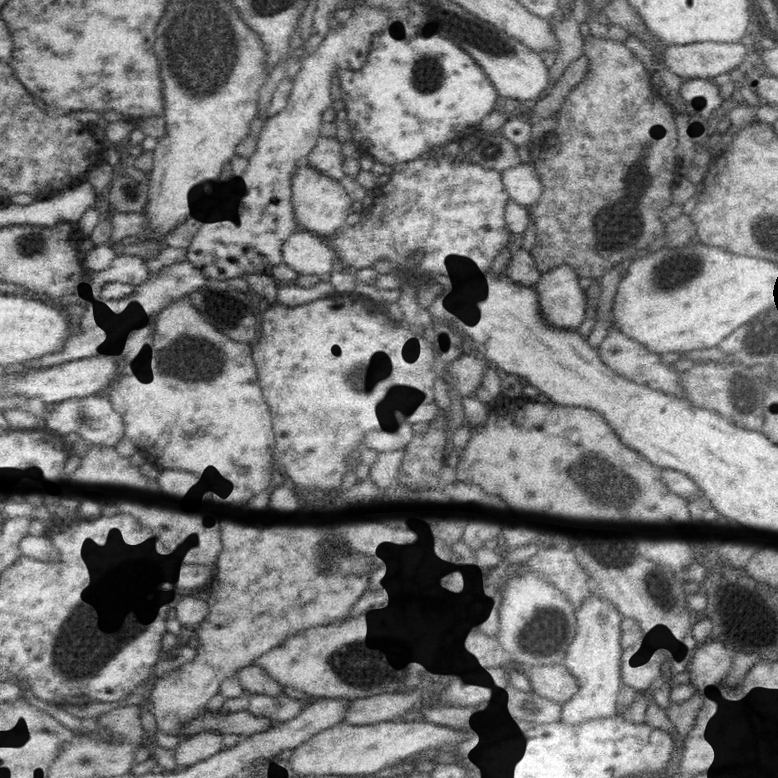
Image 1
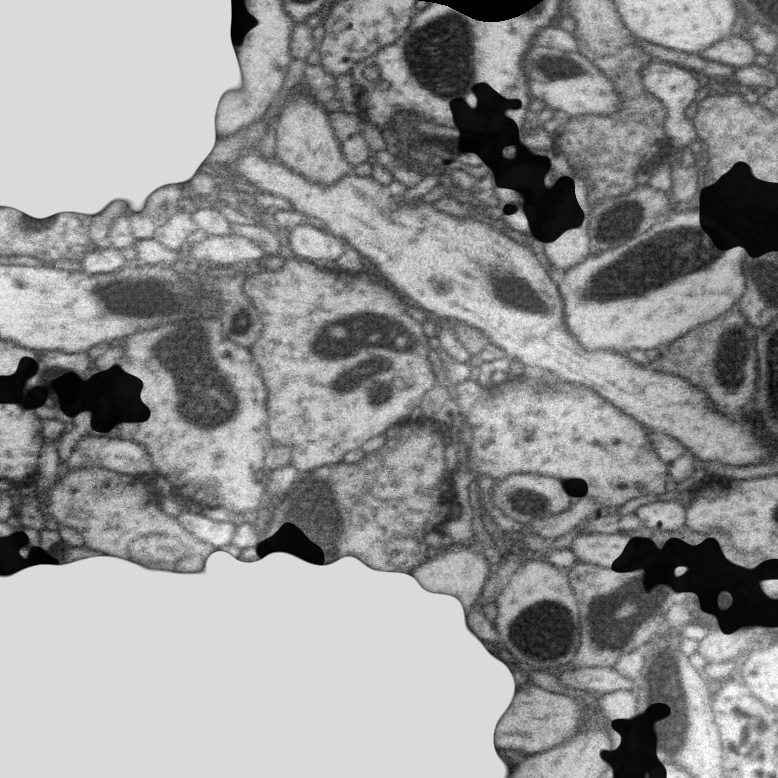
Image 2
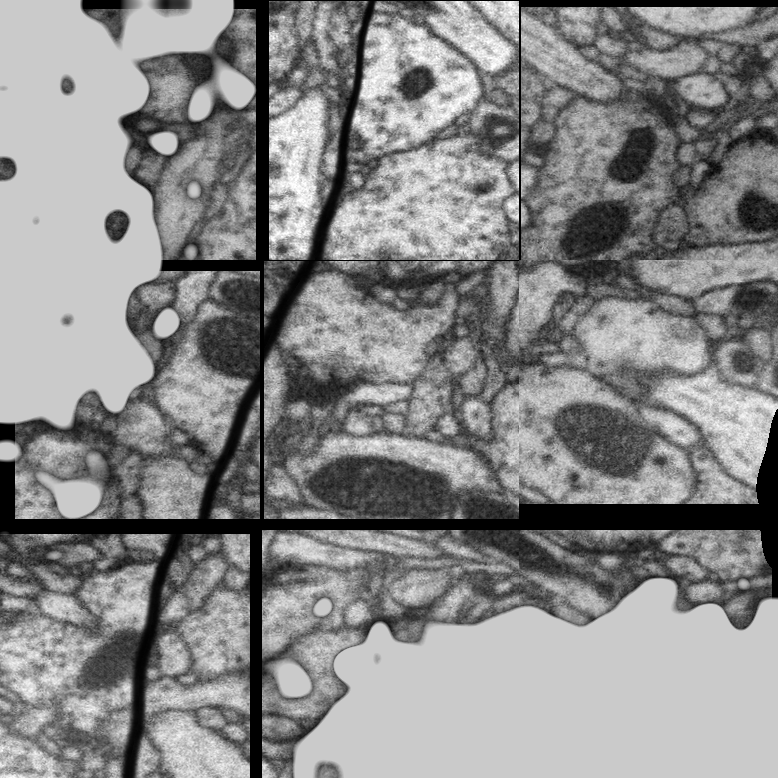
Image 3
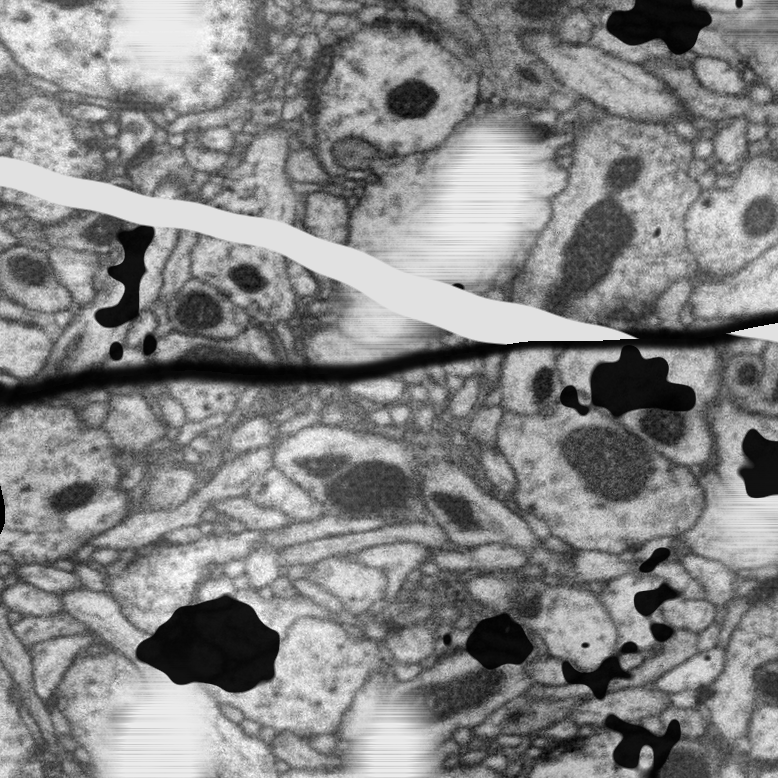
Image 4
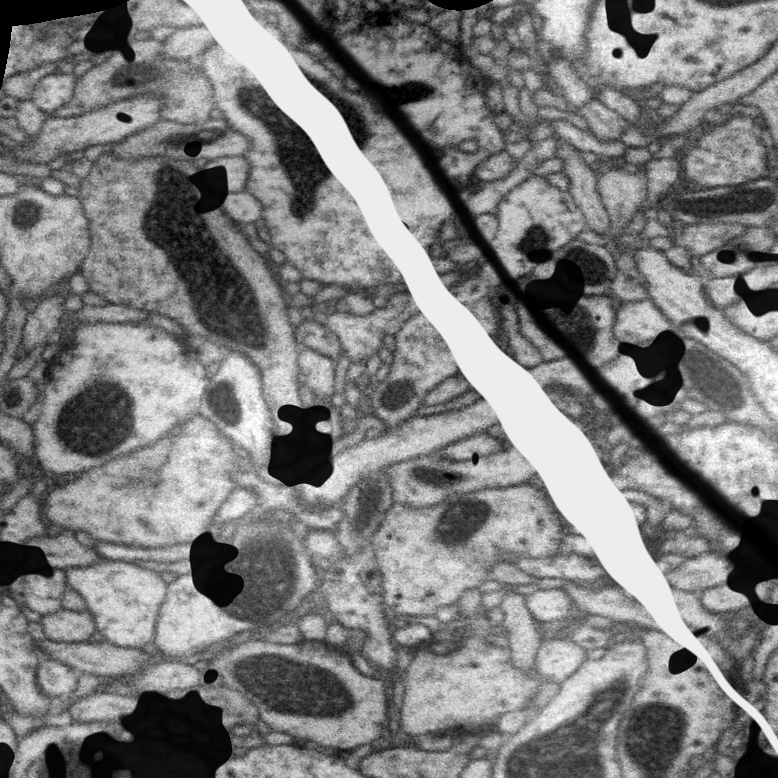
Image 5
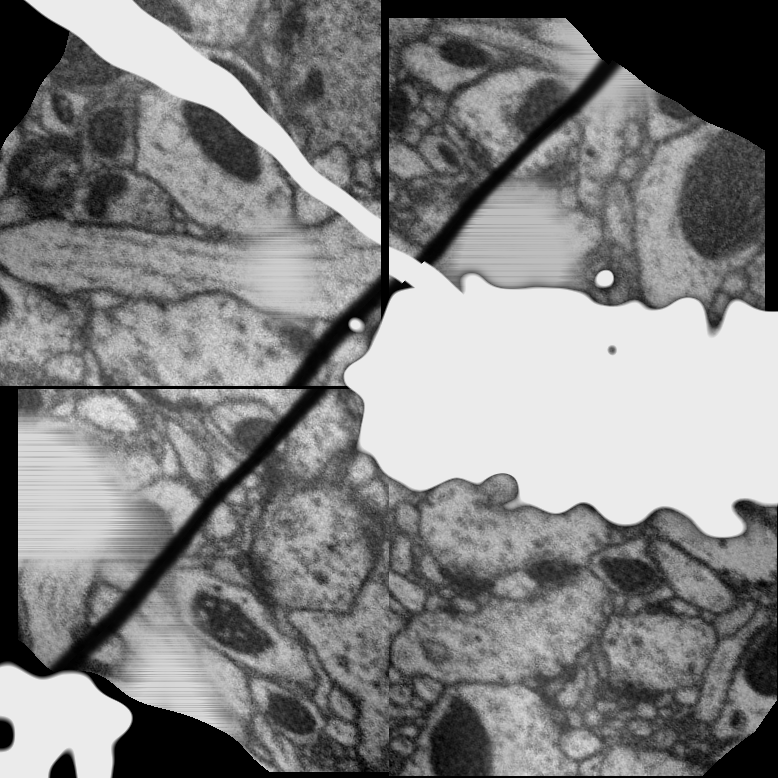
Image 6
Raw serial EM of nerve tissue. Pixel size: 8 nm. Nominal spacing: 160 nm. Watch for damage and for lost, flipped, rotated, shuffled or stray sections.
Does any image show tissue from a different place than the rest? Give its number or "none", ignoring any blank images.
none

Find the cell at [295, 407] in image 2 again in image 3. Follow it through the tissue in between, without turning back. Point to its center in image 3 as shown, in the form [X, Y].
[338, 335]

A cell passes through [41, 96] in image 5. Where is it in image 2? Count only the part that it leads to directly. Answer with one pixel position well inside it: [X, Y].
[676, 87]

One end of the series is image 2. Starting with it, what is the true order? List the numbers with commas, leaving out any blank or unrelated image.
2, 6, 1, 3, 4, 5

